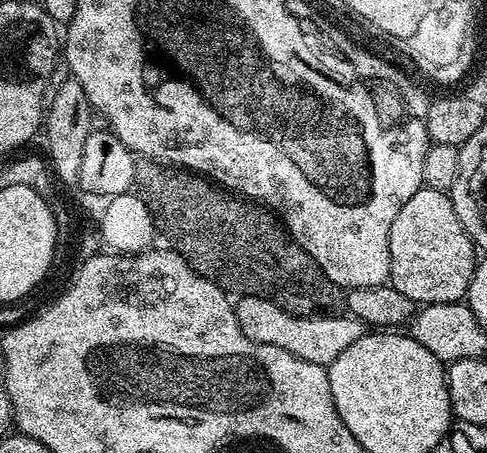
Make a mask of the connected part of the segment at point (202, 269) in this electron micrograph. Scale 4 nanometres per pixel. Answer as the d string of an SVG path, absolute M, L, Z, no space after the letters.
M135 157L134 186L150 209L157 229L166 233L170 241L167 243L182 255L182 259L196 273L212 280L227 295L260 296L284 308L284 312L292 316L305 318L334 316L345 307L346 290L324 276L320 264L316 264L316 260L312 260L312 256L296 244L273 210L241 197L192 170L159 162L156 158Z

